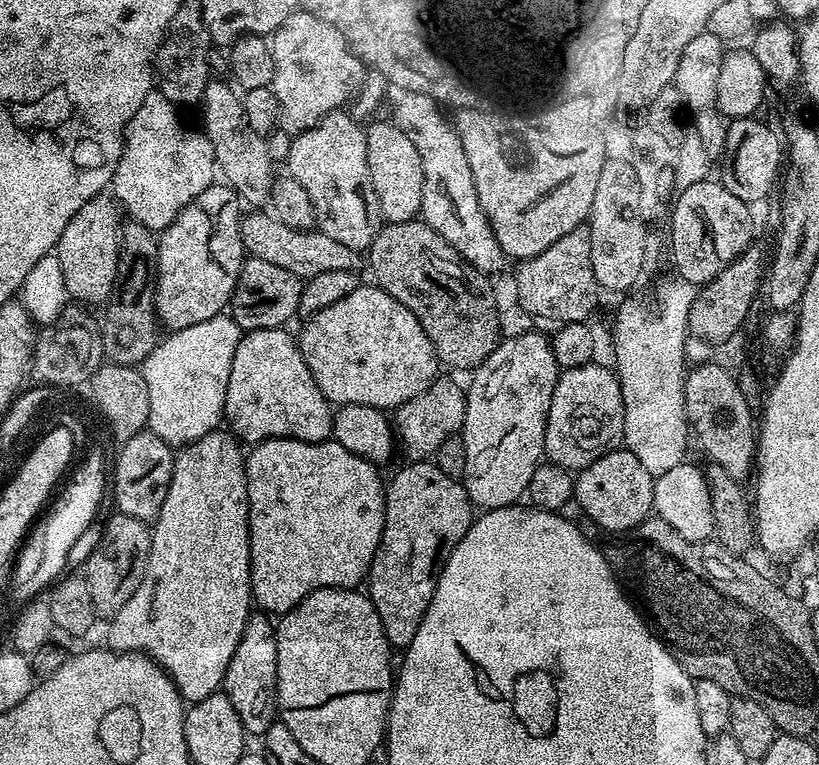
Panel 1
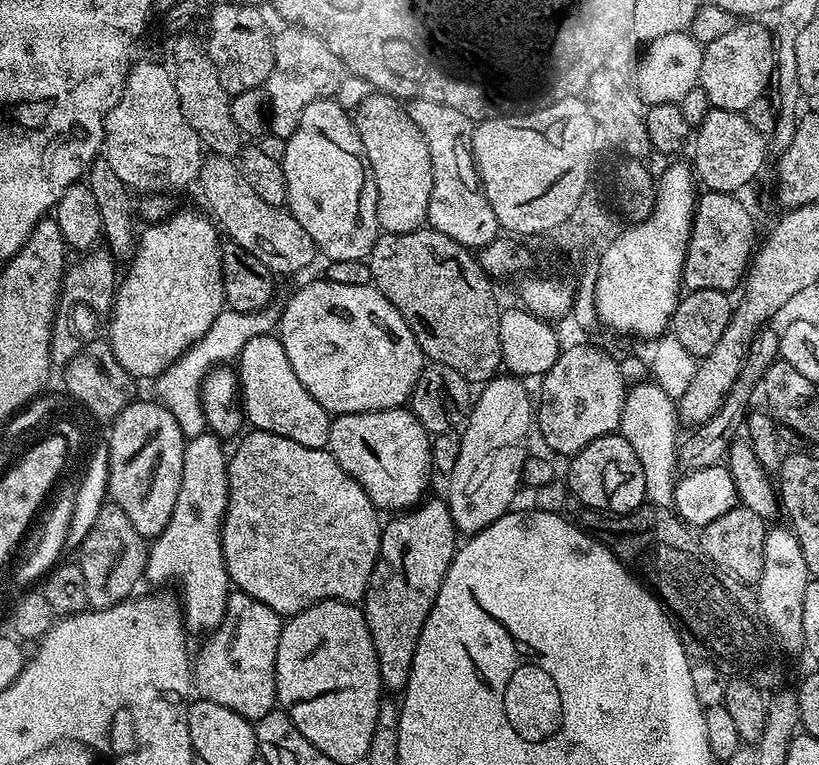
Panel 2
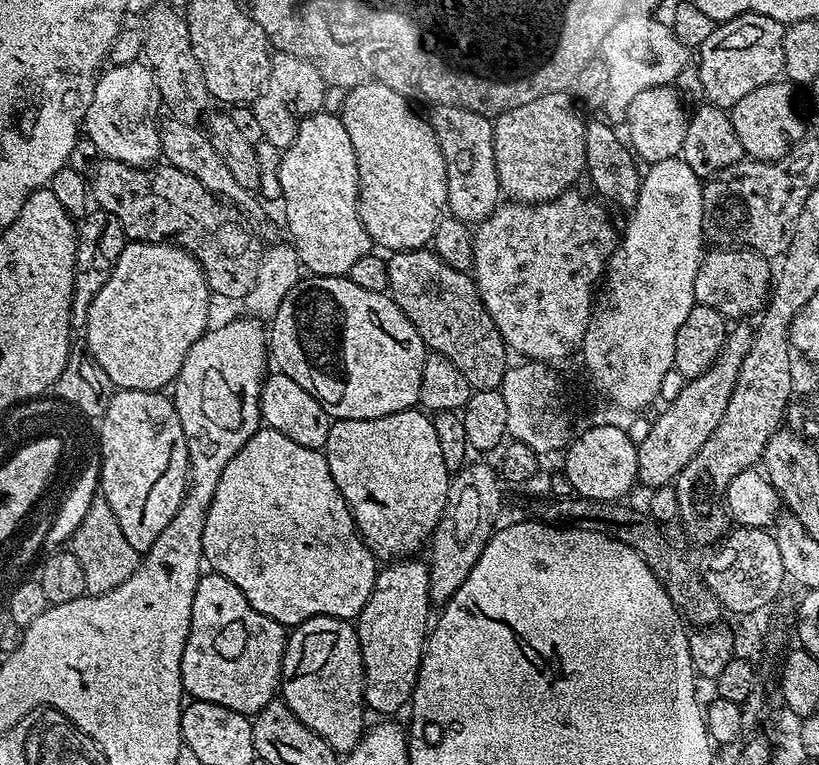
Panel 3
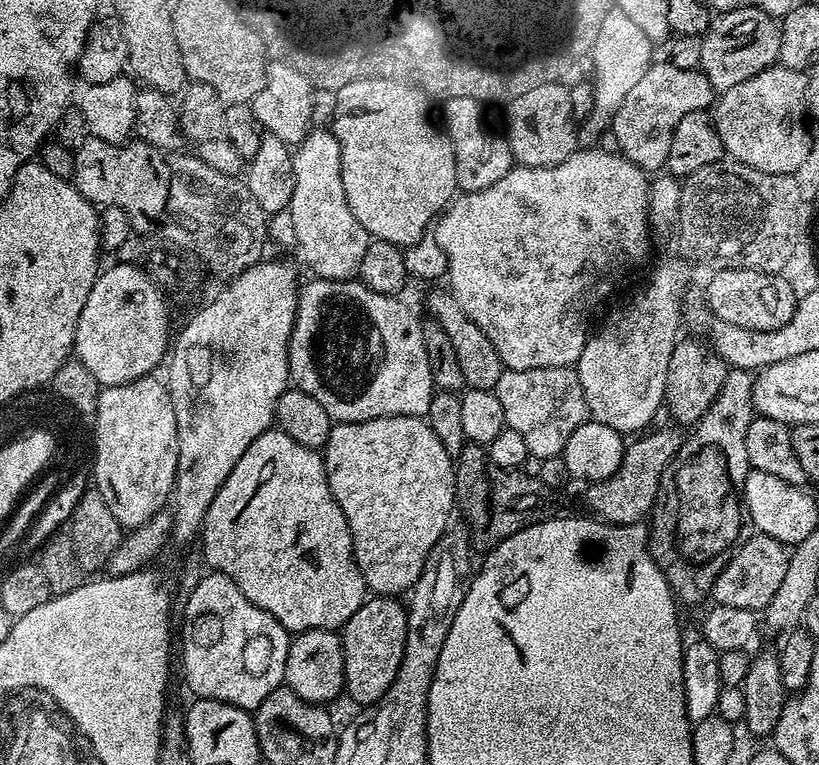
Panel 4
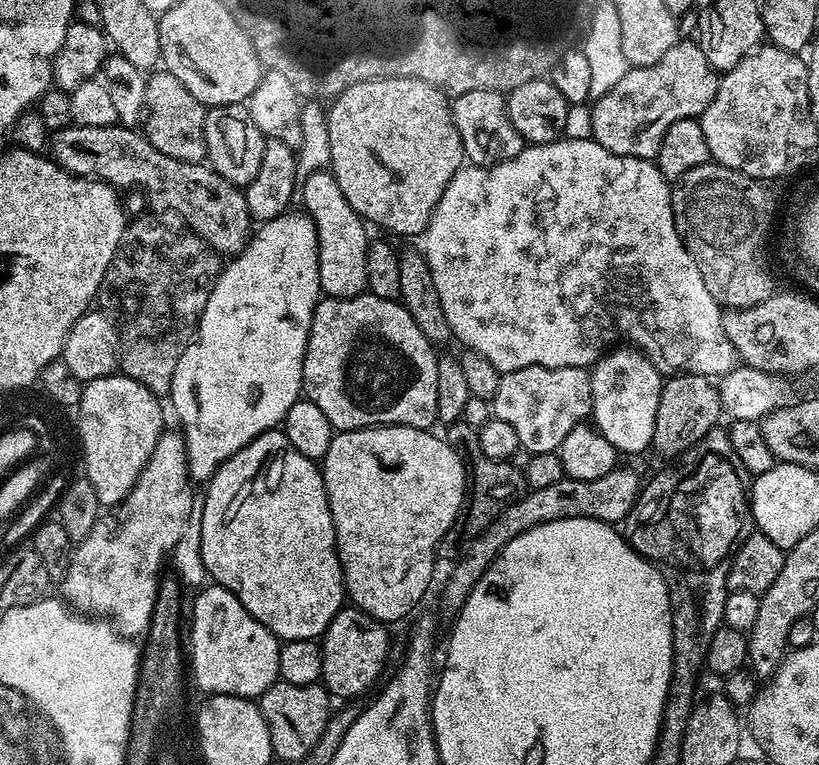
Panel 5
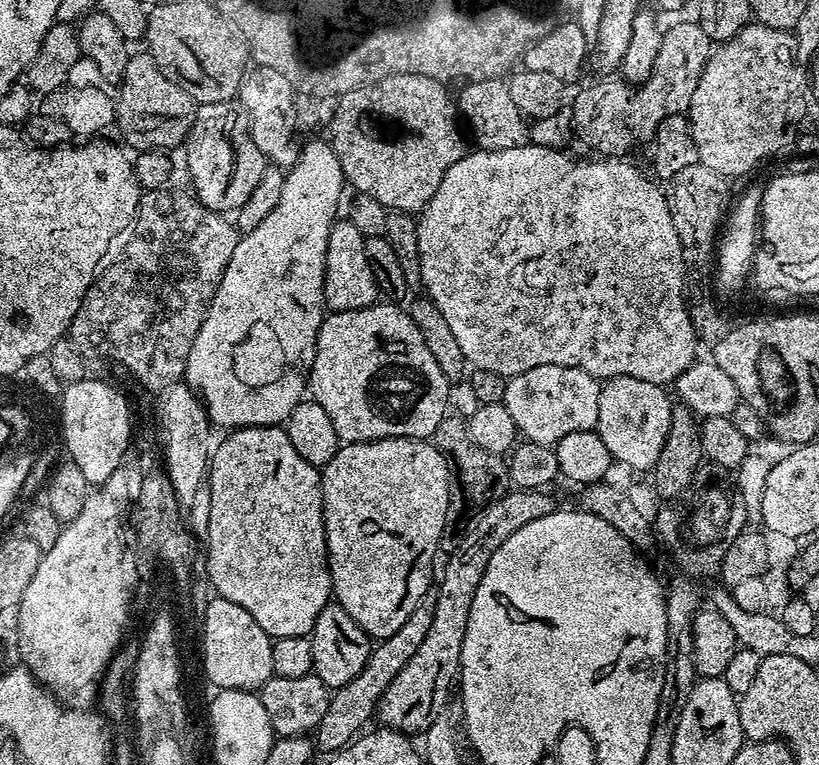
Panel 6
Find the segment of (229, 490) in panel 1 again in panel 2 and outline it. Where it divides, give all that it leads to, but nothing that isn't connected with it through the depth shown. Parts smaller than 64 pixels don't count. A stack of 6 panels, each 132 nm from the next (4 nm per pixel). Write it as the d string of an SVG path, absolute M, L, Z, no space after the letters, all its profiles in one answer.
M205 430L198 434L197 437L189 439L184 445L184 457L182 458L182 482L178 486L178 502L174 502L174 514L170 514L170 522L166 522L166 530L162 530L160 536L155 537L151 541L148 550L148 565L144 568L144 575L147 583L156 585L152 586L172 586L168 584L177 584L180 587L178 591L178 599L184 610L184 627L189 633L195 634L195 632L201 632L201 634L207 634L212 632L222 622L222 618L226 614L226 602L230 595L230 581L228 578L228 570L226 568L226 562L224 561L224 554L222 548L222 526L224 525L224 515L228 509L228 458L229 453L224 452L225 441L221 437L217 436L215 432L211 430Z

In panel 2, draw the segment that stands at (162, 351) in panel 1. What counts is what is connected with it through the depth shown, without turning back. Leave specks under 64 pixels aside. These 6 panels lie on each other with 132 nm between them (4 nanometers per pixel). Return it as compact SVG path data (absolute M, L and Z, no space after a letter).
M276 304L268 305L260 312L235 312L225 308L198 342L185 350L165 372L155 377L155 399L163 404L166 410L170 410L170 414L174 414L174 422L178 422L185 438L192 439L206 430L207 424L200 400L201 388L208 373L237 359L242 346L246 346L252 338L271 335L279 325L281 311L281 307Z

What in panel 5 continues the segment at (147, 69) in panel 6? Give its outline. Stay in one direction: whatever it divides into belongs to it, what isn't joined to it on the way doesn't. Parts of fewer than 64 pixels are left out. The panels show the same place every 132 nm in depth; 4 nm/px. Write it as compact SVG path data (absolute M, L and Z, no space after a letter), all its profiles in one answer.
M153 71L147 82L148 106L142 124L143 135L148 137L154 150L162 150L162 154L170 154L170 158L191 164L201 163L208 155L205 105L200 104L198 98L194 98L194 94L190 94L182 82L168 71Z

